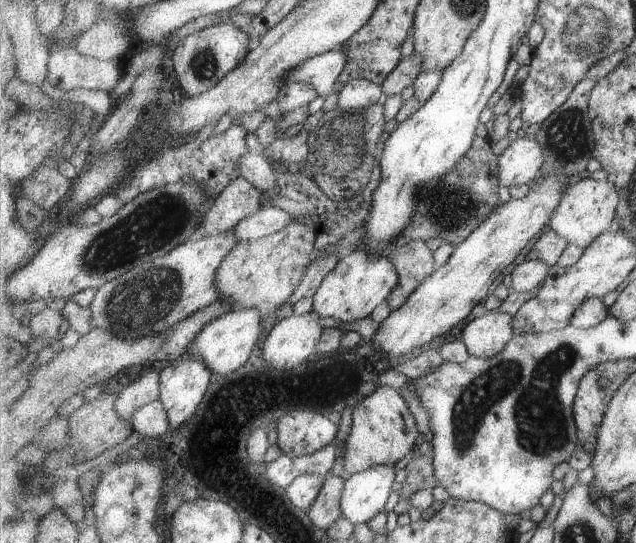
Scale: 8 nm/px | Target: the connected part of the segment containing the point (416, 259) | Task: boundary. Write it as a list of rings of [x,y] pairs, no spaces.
[[[413,241],[402,247],[395,246],[387,253],[387,258],[396,266],[400,283],[386,300],[392,310],[397,310],[408,302],[408,298],[437,272],[433,250],[425,241]]]

